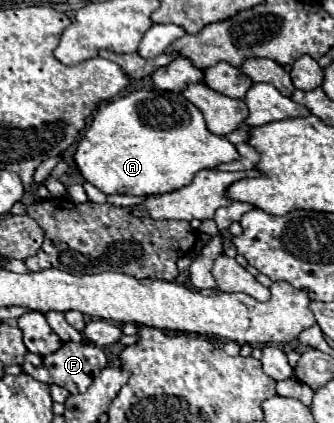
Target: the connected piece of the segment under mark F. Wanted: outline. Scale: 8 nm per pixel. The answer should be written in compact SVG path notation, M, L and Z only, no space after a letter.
M64 343L56 353L48 355L48 357L40 357L34 353L28 353L24 357L24 373L28 373L30 377L34 377L36 381L44 381L44 383L56 383L64 389L68 389L70 393L84 393L84 389L90 387L90 383L94 381L96 373L100 373L100 369L106 367L106 355L100 347L96 345L80 345L80 343Z

